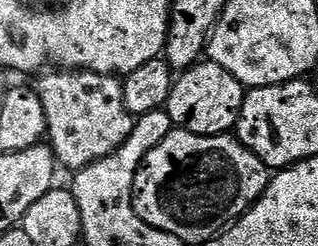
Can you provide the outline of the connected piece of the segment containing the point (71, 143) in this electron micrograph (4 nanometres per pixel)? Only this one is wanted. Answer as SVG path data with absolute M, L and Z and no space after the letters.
M56 69L51 73L41 74L34 90L46 113L46 139L56 154L56 162L75 173L117 151L126 137L130 137L136 119L126 109L124 85L117 76L71 69Z

